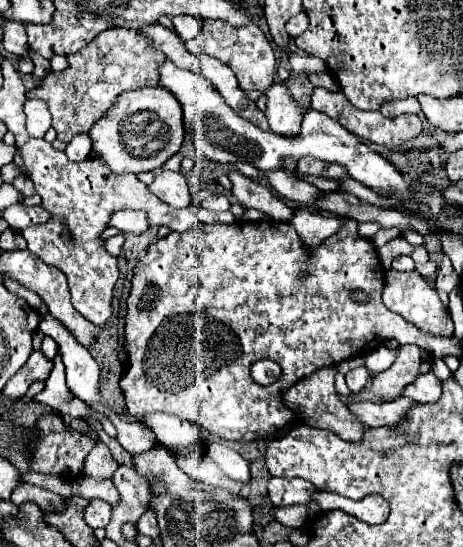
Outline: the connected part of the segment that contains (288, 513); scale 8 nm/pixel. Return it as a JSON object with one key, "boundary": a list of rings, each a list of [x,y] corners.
{"boundary":[[[289,506],[289,508],[273,508],[273,518],[289,528],[301,528],[307,520],[309,512],[305,506]]]}

